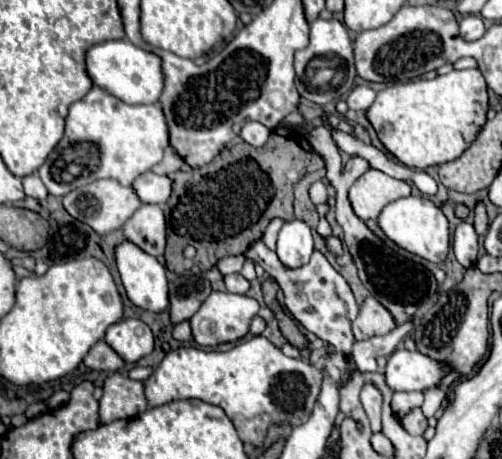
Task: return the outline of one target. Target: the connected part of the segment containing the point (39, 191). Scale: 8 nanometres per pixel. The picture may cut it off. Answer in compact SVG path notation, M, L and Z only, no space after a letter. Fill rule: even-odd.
M26 175L26 177L22 177L22 185L24 185L24 193L28 197L36 197L36 199L46 199L48 197L48 191L46 191L46 187L40 181L38 175Z

